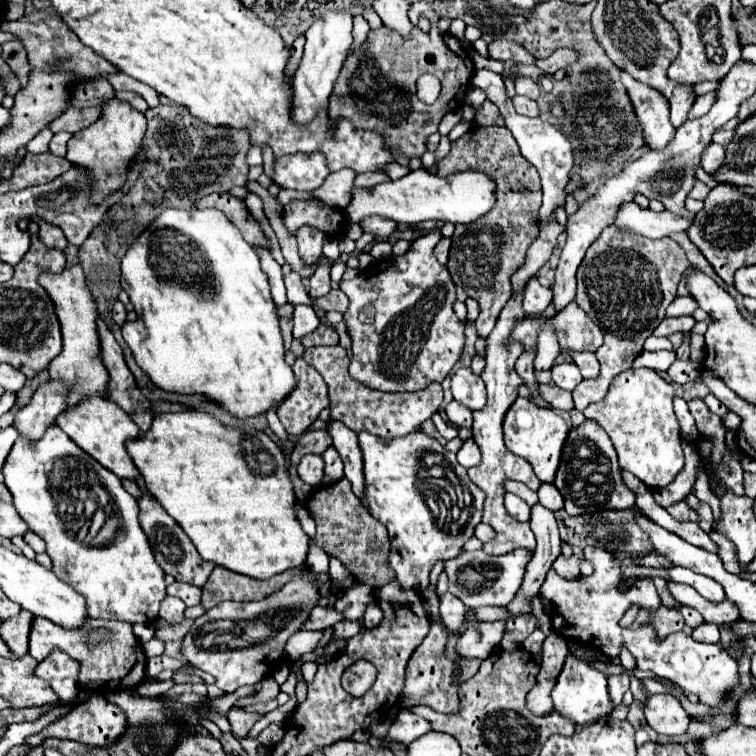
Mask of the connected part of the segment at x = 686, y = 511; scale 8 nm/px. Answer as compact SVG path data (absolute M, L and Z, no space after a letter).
M679 501L671 507L667 507L667 511L677 521L695 521L695 523L699 523L699 513L695 509L691 509L685 501Z

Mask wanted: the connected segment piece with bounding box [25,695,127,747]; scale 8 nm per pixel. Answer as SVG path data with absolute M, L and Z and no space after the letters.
M93 695L87 703L71 709L65 717L61 717L59 721L47 725L41 733L31 735L25 743L29 745L39 745L43 739L47 737L57 737L57 739L71 739L71 741L79 741L83 745L91 745L91 747L103 747L103 745L115 745L115 741L119 741L119 737L123 737L123 729L127 729L127 721L125 721L125 713L123 709L119 709L119 705L105 701L103 695Z

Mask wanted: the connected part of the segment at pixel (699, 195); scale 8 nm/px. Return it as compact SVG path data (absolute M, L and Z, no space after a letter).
M701 167L699 169L695 169L695 187L688 194L690 198L695 200L704 201L707 197L710 189L709 187L699 180L699 173L701 173Z

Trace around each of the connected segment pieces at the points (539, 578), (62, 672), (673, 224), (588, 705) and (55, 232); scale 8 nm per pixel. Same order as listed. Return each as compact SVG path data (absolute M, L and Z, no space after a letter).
M535 503L531 507L531 521L529 523L531 523L531 529L535 533L537 547L535 547L535 553L533 553L529 565L527 565L527 573L525 573L525 579L523 579L519 593L507 605L507 609L513 615L531 613L529 601L531 601L531 597L539 595L539 587L541 587L551 563L561 553L561 541L559 541L555 513L551 513L547 507Z
M54 650L37 665L37 677L53 681L53 679L75 679L79 677L79 661L71 661L67 653Z
M629 201L619 209L619 217L613 223L617 229L627 229L631 233L639 233L649 239L661 239L671 235L673 231L687 231L691 219L683 219L671 211L655 213L649 207L643 209L635 201Z
M571 655L567 657L557 677L557 683L553 687L553 703L557 713L563 713L563 717L575 721L577 725L593 723L601 717L607 717L613 711L613 705L609 703L609 695L607 695L607 677Z
M37 215L29 217L39 225L39 239L41 239L47 247L53 247L53 249L65 249L65 247L67 247L67 237L63 235L63 231L61 231L59 227L45 223L45 221Z

